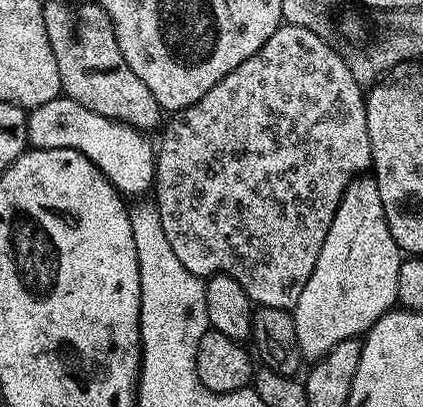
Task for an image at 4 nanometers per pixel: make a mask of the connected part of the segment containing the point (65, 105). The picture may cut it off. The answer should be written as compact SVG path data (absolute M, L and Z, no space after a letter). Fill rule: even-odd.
M65 97L44 101L44 105L39 107L31 107L26 116L26 142L31 148L56 149L63 147L84 153L84 157L88 157L88 161L92 161L92 165L96 165L100 169L100 173L104 173L104 177L108 177L110 184L126 197L142 195L145 191L147 194L153 188L156 147L153 142L150 144L146 139L149 138L143 132L137 131L136 128L104 117L92 109L84 109L84 105Z

